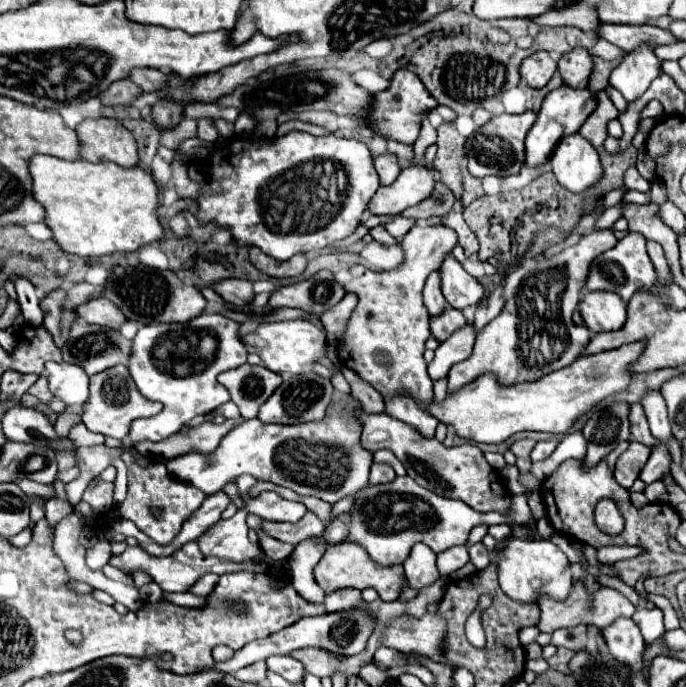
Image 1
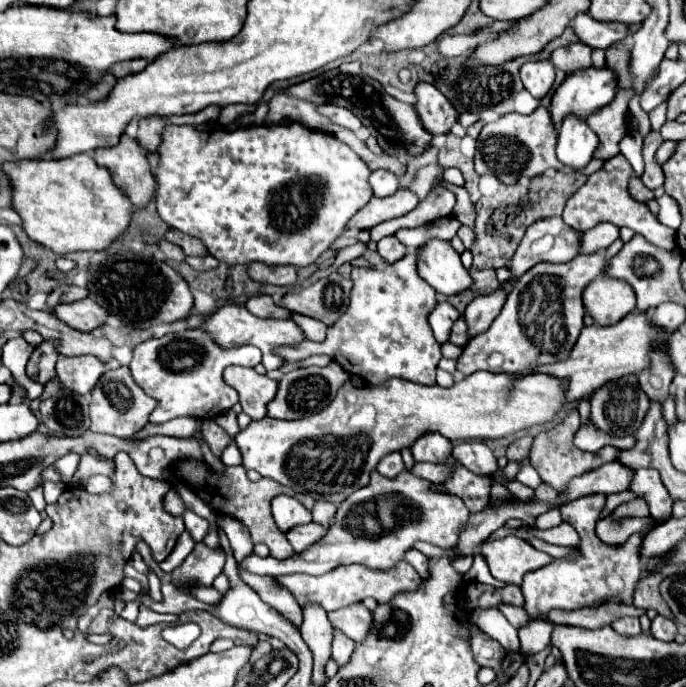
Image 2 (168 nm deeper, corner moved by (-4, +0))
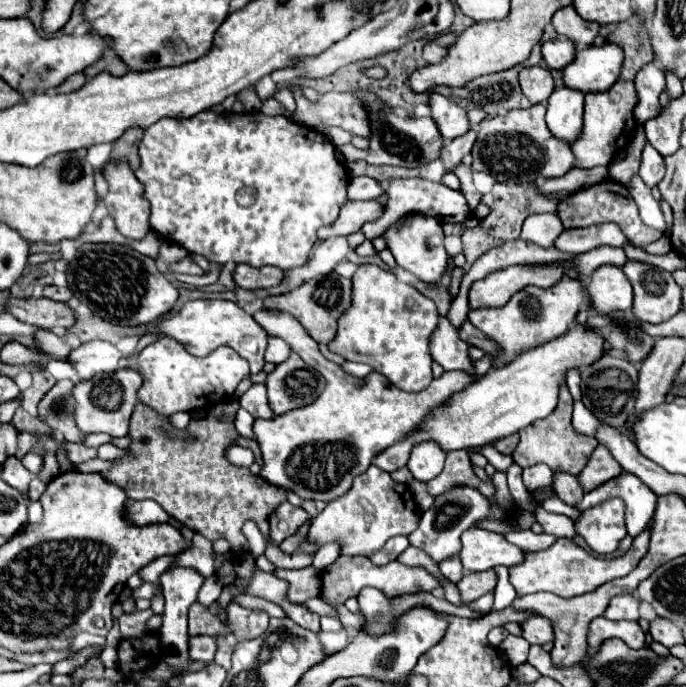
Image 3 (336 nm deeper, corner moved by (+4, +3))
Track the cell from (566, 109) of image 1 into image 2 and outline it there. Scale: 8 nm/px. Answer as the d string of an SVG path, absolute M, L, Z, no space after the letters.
M608 66L578 70L566 76L552 98L552 120L556 128L566 114L588 116L612 102L616 94L616 72Z

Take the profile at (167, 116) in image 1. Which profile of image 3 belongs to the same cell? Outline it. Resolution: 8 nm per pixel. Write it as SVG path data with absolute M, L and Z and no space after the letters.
M128 129L128 133L124 133L124 137L120 141L114 143L114 149L112 149L112 159L126 159L130 163L132 169L138 169L140 165L140 155L136 153L136 145L140 143L140 137L142 137L142 129Z

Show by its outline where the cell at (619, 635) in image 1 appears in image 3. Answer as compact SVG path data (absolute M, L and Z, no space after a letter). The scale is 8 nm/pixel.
M618 595L610 601L608 609L604 611L606 619L626 619L638 621L638 599L634 595Z

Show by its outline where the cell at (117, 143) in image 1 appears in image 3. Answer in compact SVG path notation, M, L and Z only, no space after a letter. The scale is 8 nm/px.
M108 161L102 173L108 183L104 203L116 221L116 229L128 239L142 239L150 229L150 205L144 201L144 185L136 181L128 161Z

